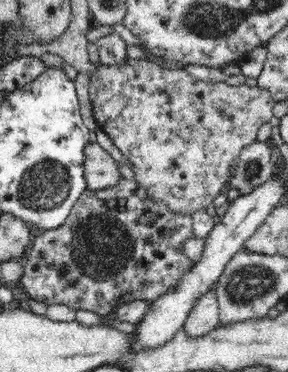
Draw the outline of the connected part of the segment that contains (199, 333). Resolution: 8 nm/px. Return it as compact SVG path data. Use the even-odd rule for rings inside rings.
M214 281L206 293L202 293L188 317L186 317L183 330L188 336L203 337L206 333L210 333L219 324L219 303L217 298L217 281Z

